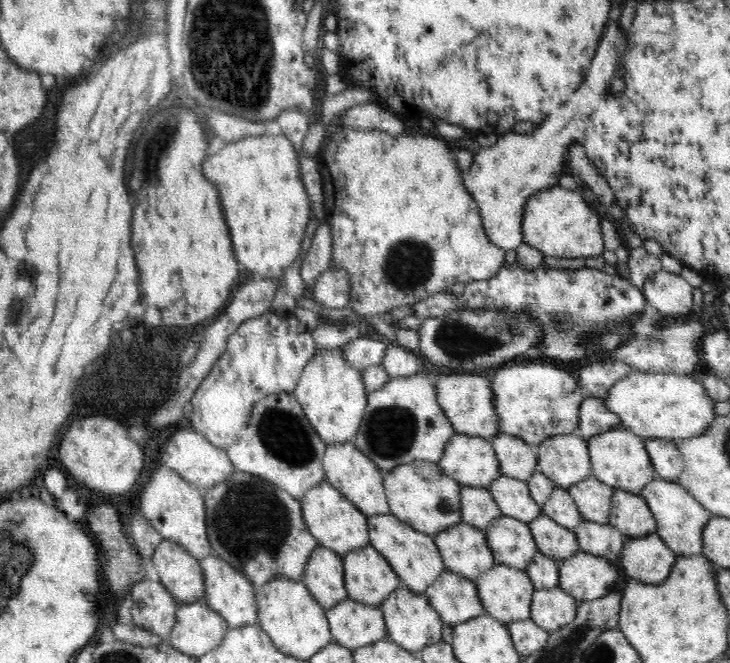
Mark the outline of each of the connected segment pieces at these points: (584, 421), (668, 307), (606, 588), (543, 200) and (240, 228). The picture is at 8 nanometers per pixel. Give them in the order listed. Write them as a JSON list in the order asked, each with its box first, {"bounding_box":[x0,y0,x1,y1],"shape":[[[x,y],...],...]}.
[{"bounding_box":[577,396,621,442],"shape":[[[592,396],[583,399],[579,422],[577,434],[586,442],[592,437],[621,427],[621,420],[605,407],[603,399]]]},{"bounding_box":[642,270,694,315],"shape":[[[658,270],[644,282],[642,290],[648,304],[654,306],[660,315],[684,314],[694,305],[692,286],[680,275]]]},{"bounding_box":[558,550,620,602],"shape":[[[580,550],[558,564],[559,587],[578,602],[606,596],[620,576],[614,562]]]},{"bounding_box":[523,187,604,258],"shape":[[[549,187],[534,194],[524,207],[523,242],[556,258],[592,258],[604,252],[601,220],[604,213],[590,208],[580,191]]]},{"bounding_box":[203,133,311,280],"shape":[[[283,133],[243,137],[207,157],[203,175],[218,189],[237,262],[256,278],[281,280],[284,270],[300,255],[311,215],[292,142]]]}]

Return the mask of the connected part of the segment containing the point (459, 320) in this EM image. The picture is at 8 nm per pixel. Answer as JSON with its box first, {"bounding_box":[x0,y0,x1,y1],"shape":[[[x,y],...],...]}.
{"bounding_box":[418,309,542,370],"shape":[[[454,309],[438,318],[428,318],[422,321],[418,331],[420,337],[420,350],[427,362],[442,364],[448,368],[458,370],[478,370],[492,368],[502,364],[508,358],[530,358],[535,351],[540,338],[542,338],[542,327],[534,321],[530,321],[528,313],[510,313],[506,309]]]}

